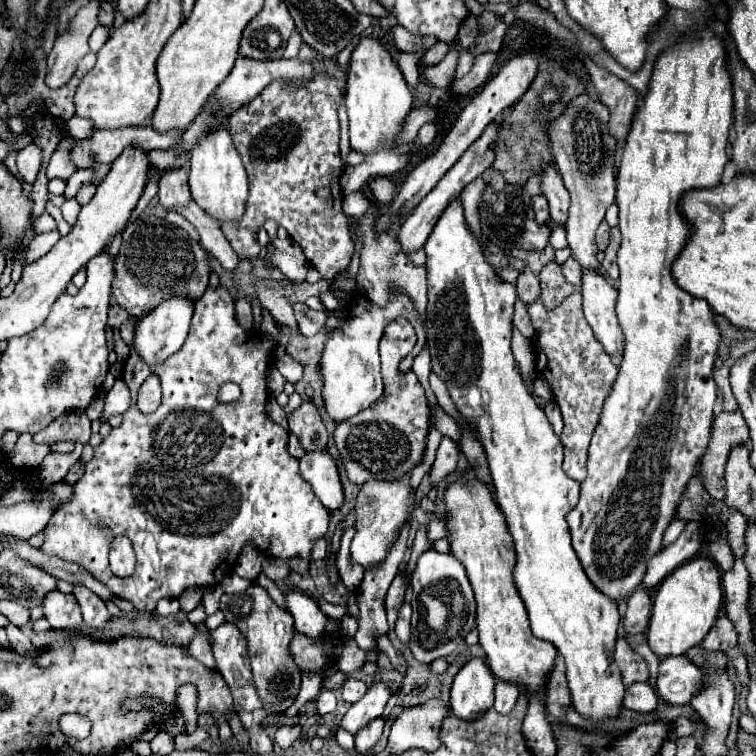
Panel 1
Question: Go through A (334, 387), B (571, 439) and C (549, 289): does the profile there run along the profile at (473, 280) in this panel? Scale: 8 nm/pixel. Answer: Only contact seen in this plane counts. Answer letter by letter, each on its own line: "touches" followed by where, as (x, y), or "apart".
A: touches (425, 332)
B: touches (562, 462)
C: apart

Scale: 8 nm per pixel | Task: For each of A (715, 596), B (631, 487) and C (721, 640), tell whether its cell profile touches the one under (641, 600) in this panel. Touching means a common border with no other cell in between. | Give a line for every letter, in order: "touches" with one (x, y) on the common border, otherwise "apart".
A: touches (651, 612)
B: touches (632, 593)
C: apart

